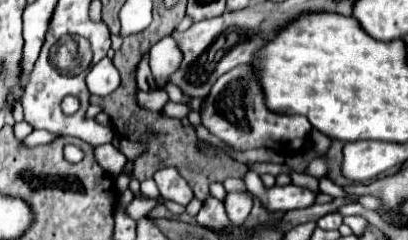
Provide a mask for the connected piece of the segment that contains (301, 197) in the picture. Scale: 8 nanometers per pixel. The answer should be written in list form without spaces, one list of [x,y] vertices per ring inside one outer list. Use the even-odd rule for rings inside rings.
[[[253,170],[247,172],[245,186],[255,198],[259,198],[267,212],[289,212],[295,208],[307,208],[315,202],[315,194],[311,190],[299,188],[295,184],[265,188],[259,174]]]

